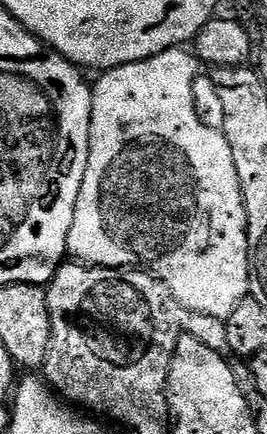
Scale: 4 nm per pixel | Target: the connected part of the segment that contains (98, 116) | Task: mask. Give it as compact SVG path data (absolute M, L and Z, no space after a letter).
M187 49L167 50L158 56L138 60L134 64L122 64L113 70L103 71L92 86L92 123L90 124L90 152L86 164L86 176L78 192L78 204L74 208L74 224L70 224L68 254L73 259L93 266L118 266L121 268L139 268L156 275L174 292L185 308L202 312L208 316L227 320L230 312L238 308L244 298L249 297L248 284L248 217L244 207L244 197L240 187L238 168L226 136L219 129L207 126L196 111L196 66L195 53Z

